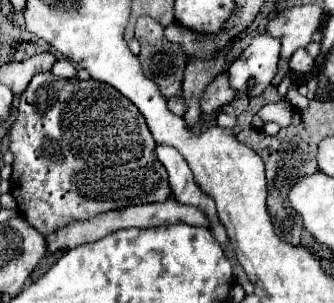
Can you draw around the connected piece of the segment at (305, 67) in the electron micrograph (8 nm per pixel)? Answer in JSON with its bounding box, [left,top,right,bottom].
[290,48,314,74]

